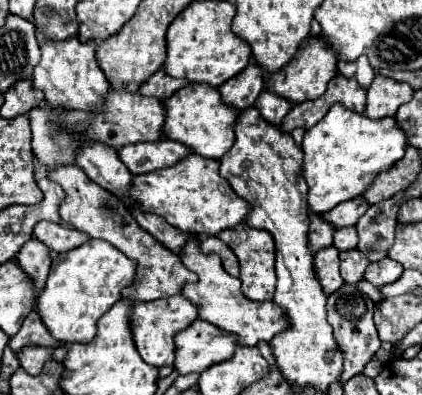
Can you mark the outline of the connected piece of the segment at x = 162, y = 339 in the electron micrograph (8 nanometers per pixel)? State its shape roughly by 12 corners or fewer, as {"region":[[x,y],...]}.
{"region":[[181,293],[137,303],[137,351],[155,367],[175,363],[175,335],[199,315]]}

